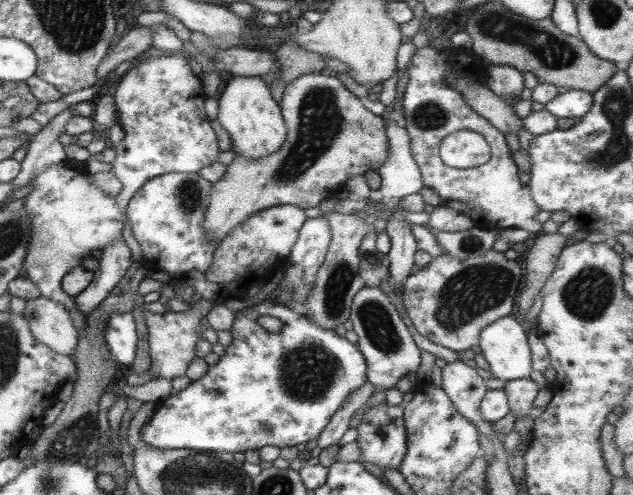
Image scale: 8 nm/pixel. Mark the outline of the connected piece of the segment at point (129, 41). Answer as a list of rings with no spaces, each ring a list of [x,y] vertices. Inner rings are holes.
[[[138,26],[134,30],[128,31],[122,37],[119,37],[109,49],[109,52],[100,59],[94,76],[96,76],[97,85],[104,85],[108,79],[109,72],[117,67],[120,62],[135,58],[151,47],[152,30],[150,27]]]

